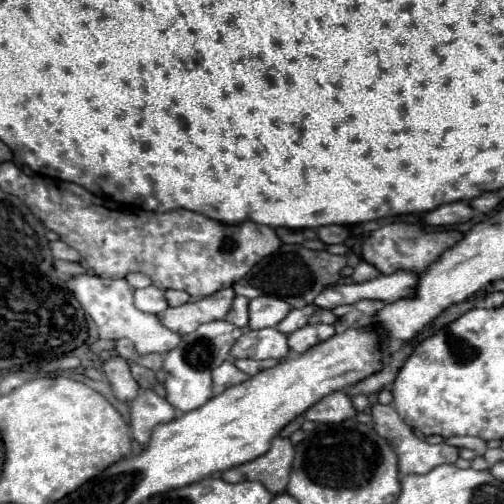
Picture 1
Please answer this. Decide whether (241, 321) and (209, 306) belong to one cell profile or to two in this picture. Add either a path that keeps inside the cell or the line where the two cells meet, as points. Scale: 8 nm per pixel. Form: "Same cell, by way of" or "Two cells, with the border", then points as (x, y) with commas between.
Two cells, with the border (225, 320), (227, 313), (229, 313), (229, 311), (231, 310), (234, 298), (237, 295)

